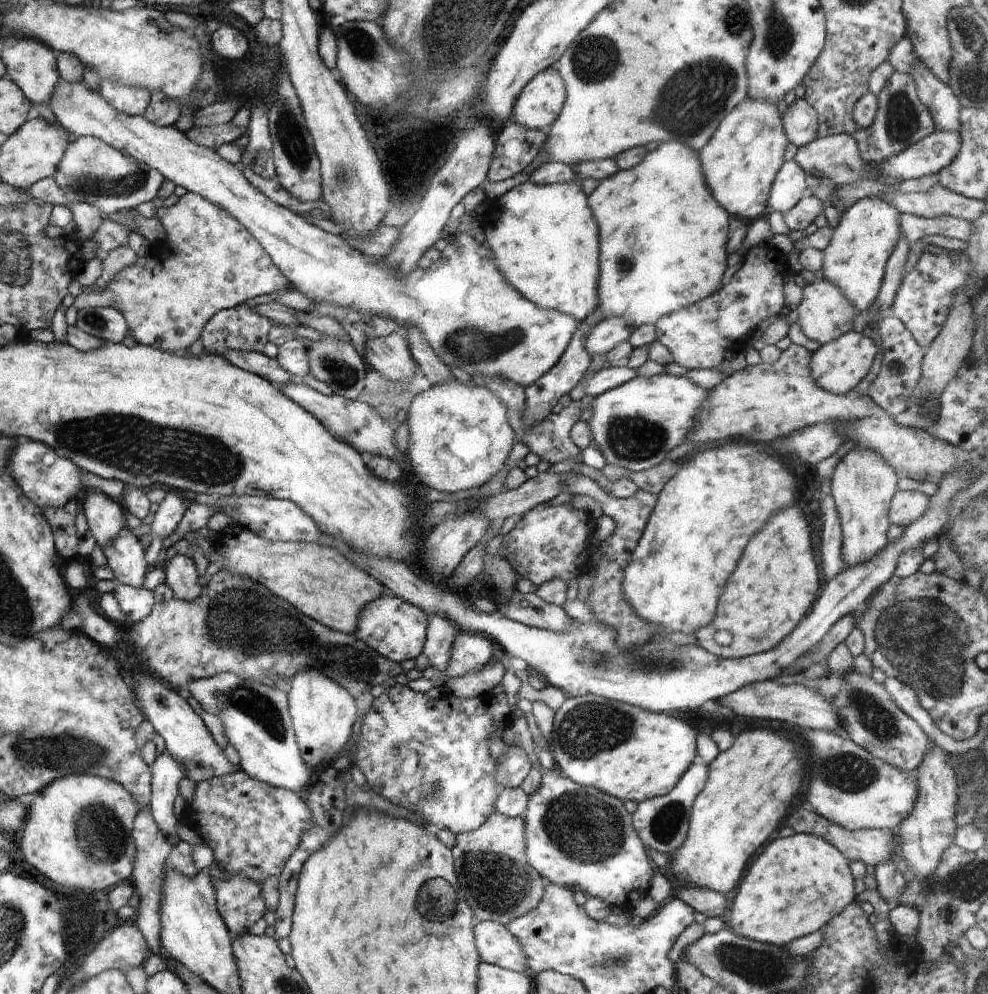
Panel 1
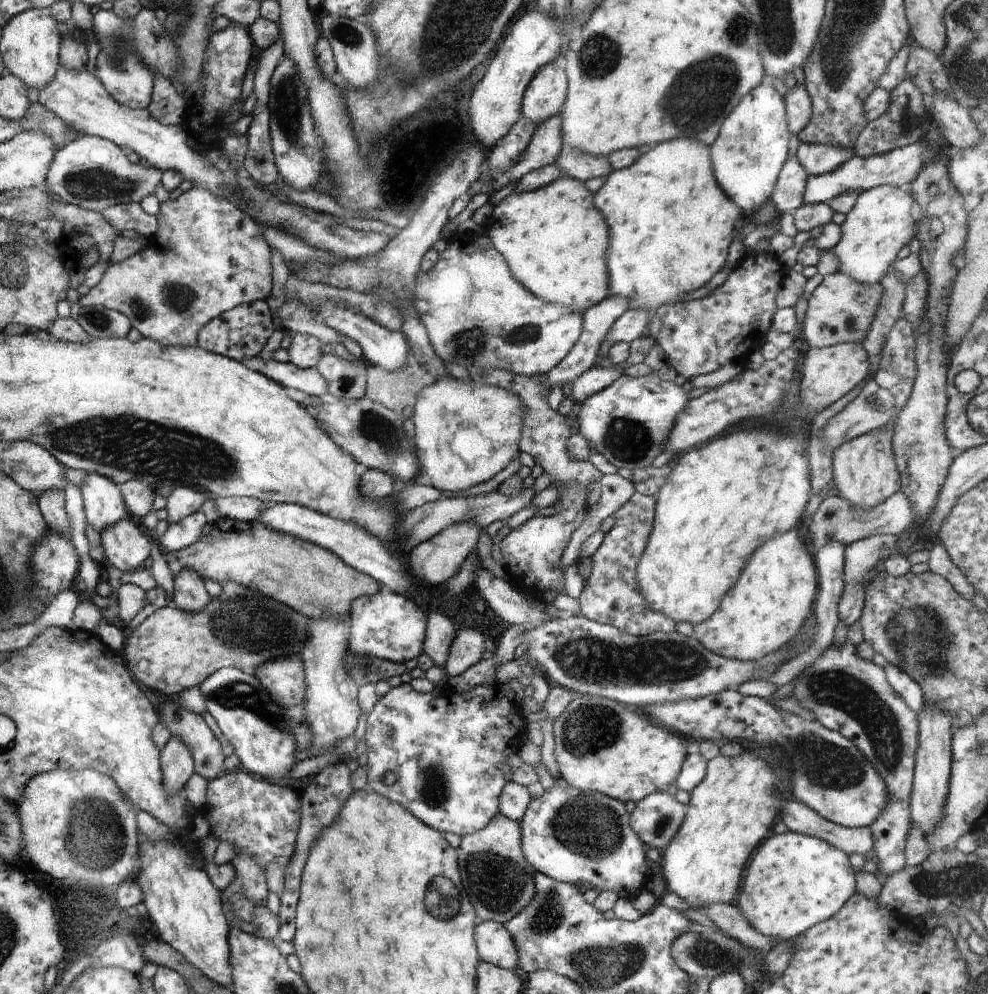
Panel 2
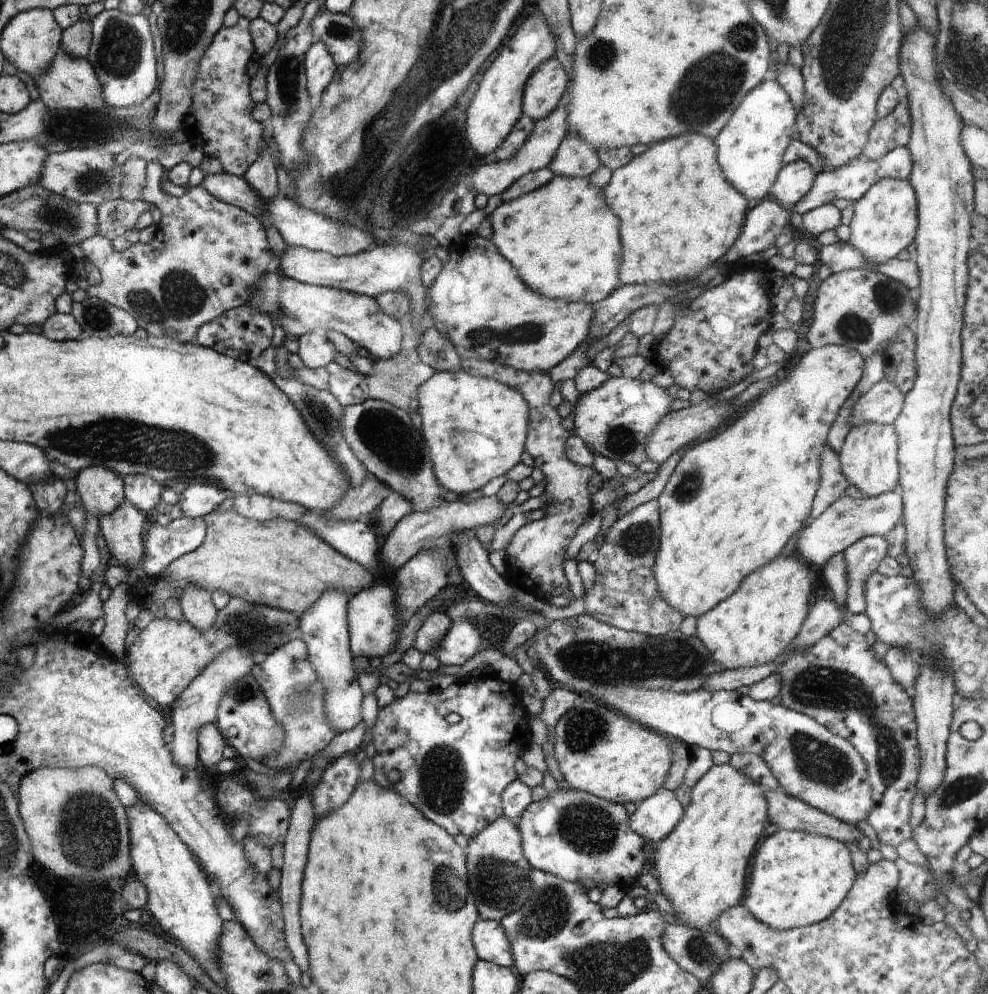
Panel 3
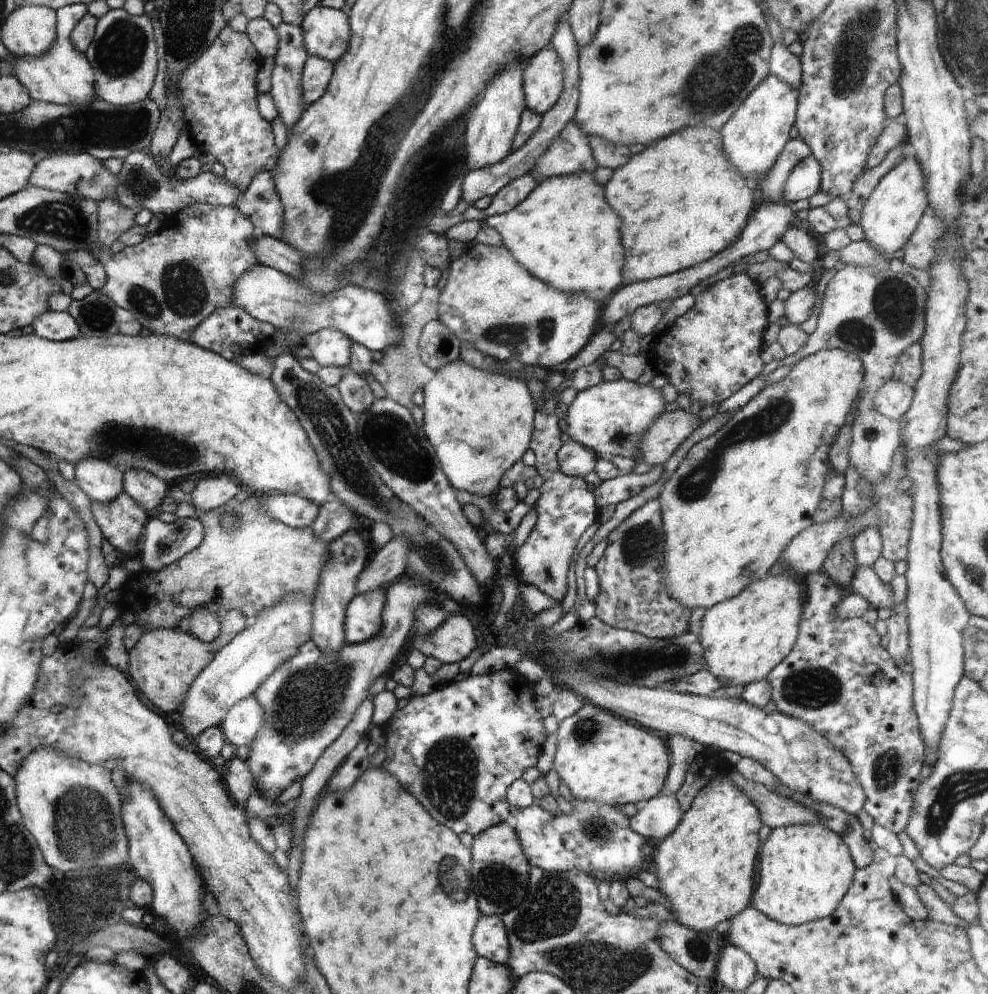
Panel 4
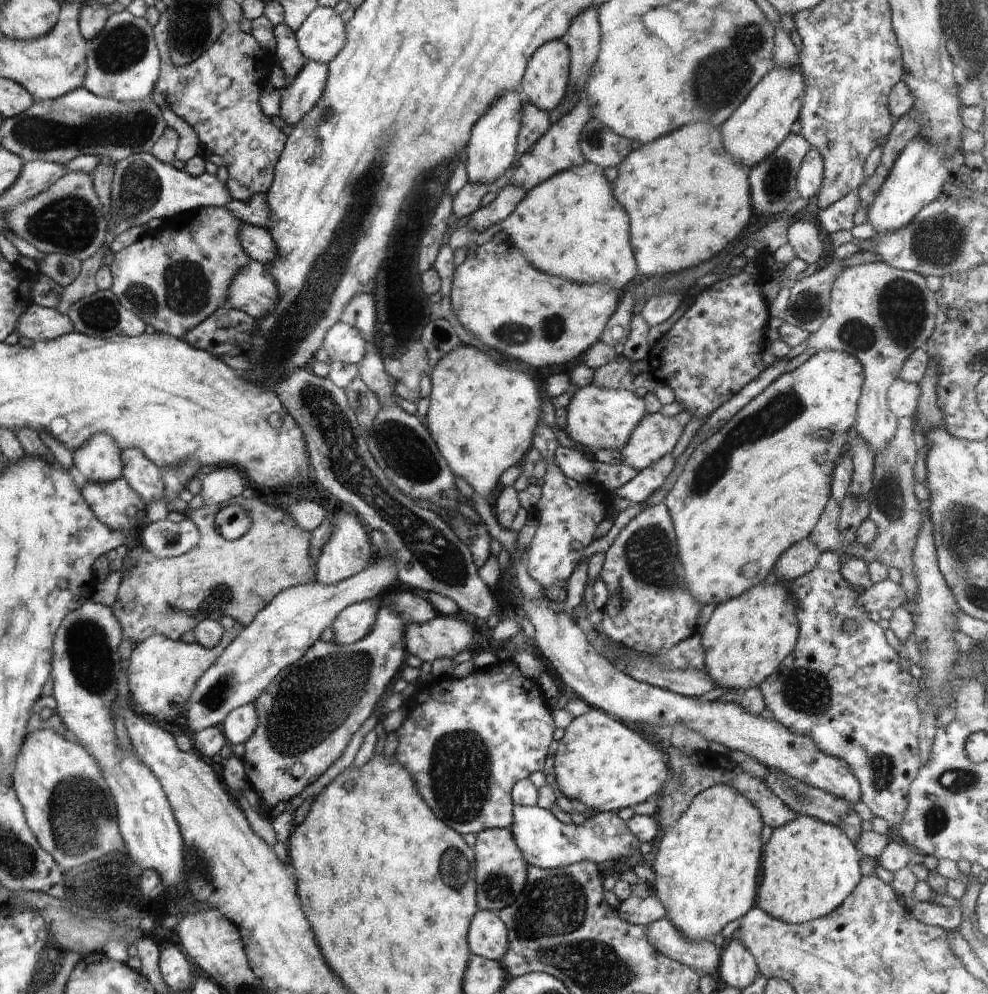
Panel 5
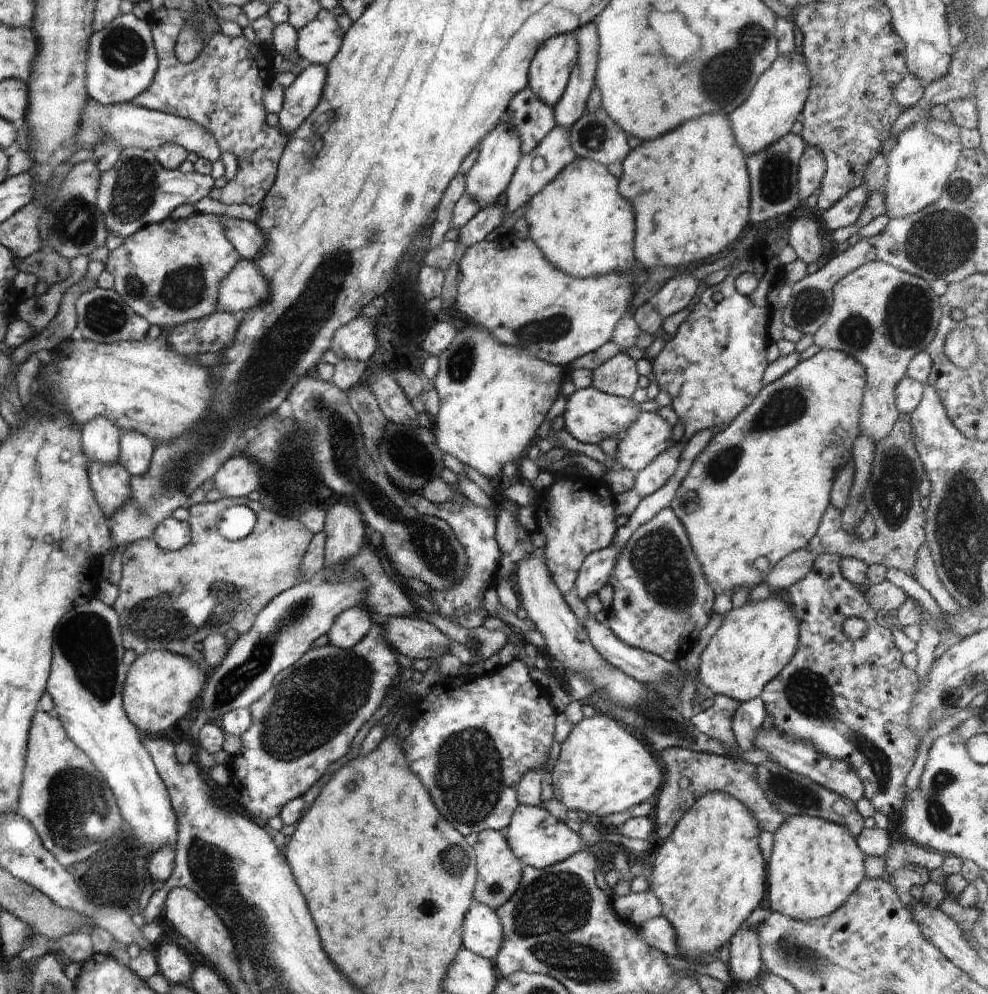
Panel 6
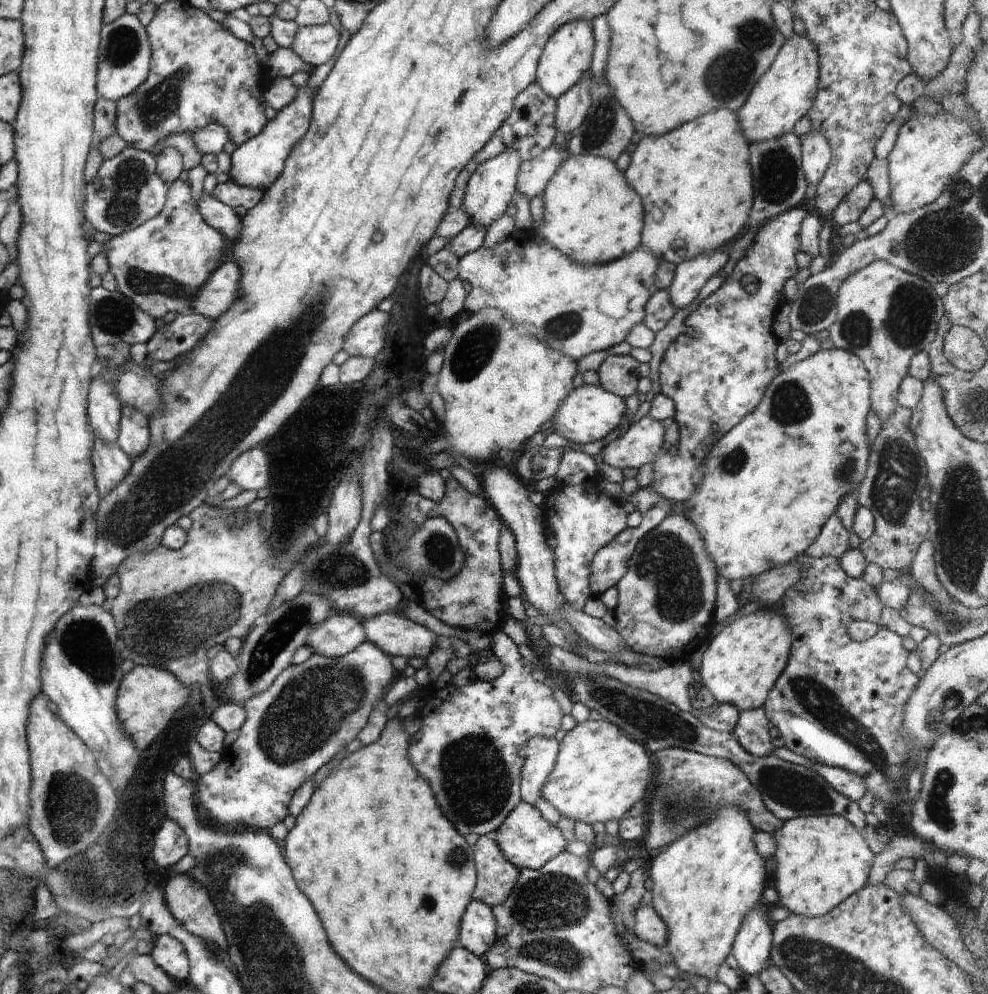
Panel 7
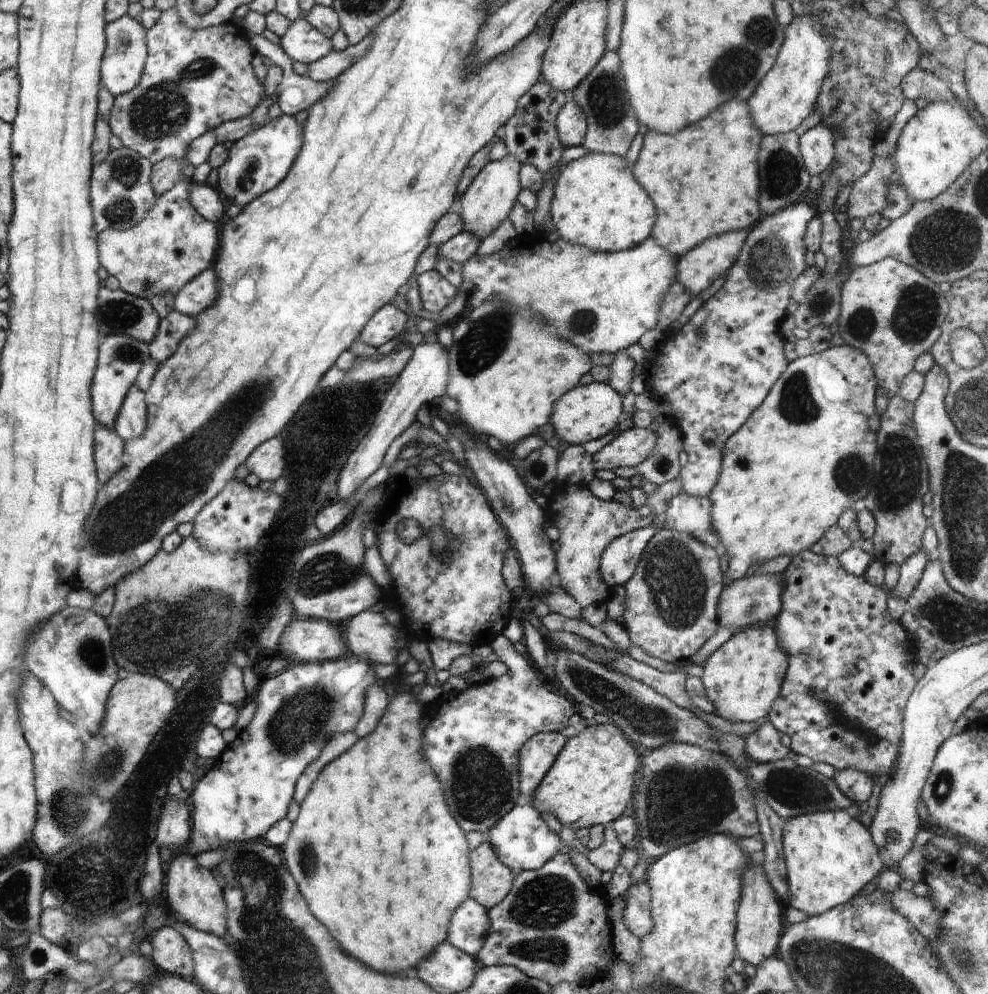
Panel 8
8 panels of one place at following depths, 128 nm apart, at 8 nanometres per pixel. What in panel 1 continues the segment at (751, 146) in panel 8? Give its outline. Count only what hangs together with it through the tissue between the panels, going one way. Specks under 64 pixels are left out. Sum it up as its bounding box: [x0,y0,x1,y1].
[588,142,729,326]

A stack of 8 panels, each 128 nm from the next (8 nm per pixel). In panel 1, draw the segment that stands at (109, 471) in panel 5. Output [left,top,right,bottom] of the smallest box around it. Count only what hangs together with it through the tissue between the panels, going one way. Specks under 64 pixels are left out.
[82,490,126,550]

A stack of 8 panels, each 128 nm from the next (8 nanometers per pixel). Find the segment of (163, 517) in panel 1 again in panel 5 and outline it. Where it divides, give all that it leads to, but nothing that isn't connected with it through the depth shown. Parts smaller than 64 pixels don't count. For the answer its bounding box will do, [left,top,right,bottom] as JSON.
[201,466,250,505]

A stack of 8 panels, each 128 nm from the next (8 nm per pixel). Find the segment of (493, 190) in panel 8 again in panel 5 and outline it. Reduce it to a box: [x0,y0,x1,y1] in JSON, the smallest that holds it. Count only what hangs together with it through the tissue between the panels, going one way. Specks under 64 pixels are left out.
[466,92,522,184]

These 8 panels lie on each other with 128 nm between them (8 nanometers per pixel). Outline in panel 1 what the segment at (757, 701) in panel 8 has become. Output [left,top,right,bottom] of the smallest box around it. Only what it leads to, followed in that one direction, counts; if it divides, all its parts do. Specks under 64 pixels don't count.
[694,505,820,658]

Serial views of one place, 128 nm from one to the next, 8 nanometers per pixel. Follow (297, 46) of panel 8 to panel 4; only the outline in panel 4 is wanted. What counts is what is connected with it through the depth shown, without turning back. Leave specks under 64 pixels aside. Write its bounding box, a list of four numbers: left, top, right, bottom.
[300,4,350,63]

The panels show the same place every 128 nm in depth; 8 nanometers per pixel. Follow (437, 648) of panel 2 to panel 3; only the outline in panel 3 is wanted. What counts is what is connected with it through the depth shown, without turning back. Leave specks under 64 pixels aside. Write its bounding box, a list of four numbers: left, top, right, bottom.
[413,612,452,654]

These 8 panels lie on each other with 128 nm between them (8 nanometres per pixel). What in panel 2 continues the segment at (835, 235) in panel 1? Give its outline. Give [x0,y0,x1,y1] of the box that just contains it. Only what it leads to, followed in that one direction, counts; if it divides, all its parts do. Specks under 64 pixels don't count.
[832,185,917,286]

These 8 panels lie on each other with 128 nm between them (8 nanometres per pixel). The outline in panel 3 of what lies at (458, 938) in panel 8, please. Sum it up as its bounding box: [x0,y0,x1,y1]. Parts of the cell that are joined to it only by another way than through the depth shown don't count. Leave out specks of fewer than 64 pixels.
[472,919,514,968]

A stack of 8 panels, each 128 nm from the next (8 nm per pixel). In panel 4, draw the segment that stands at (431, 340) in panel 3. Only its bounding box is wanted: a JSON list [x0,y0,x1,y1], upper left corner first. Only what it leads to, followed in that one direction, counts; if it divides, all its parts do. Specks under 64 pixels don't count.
[419,320,462,371]

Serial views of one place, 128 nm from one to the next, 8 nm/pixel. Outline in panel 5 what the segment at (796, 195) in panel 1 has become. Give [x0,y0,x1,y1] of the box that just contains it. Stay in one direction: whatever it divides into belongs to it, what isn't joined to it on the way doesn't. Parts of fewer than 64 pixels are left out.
[797,148,824,199]

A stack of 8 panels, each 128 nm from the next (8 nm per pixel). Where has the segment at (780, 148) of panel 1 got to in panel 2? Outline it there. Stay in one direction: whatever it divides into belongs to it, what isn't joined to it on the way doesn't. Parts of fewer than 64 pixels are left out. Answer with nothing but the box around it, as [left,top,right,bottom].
[710,81,790,218]

